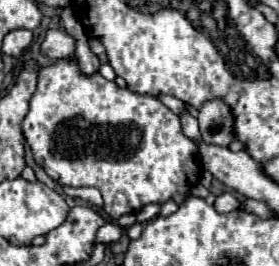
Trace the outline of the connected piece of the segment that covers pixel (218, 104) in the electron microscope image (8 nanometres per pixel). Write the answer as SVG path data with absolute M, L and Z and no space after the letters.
M209 100L199 108L197 114L201 138L207 144L229 146L235 138L235 120L231 108L223 100Z

